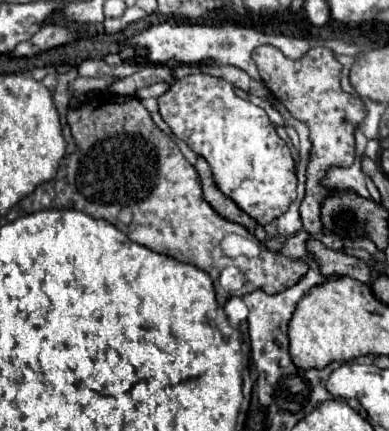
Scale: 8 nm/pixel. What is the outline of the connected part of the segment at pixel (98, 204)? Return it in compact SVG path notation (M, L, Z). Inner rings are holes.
M98 94L88 104L68 110L66 120L76 142L76 152L60 162L60 170L54 180L44 182L34 194L20 202L26 212L36 212L42 208L74 208L90 214L92 218L108 220L132 242L208 272L222 304L232 296L244 296L256 288L268 290L272 286L272 294L280 294L282 290L294 286L302 274L306 274L308 262L286 258L278 252L262 248L260 258L236 260L236 268L244 272L250 288L242 286L236 294L224 290L220 286L220 274L226 266L234 264L234 260L228 258L226 264L220 242L224 236L234 232L248 236L248 230L222 218L204 200L196 168L182 156L174 140L152 122L150 112L140 104L140 100ZM122 210L132 212L130 222L120 220Z

